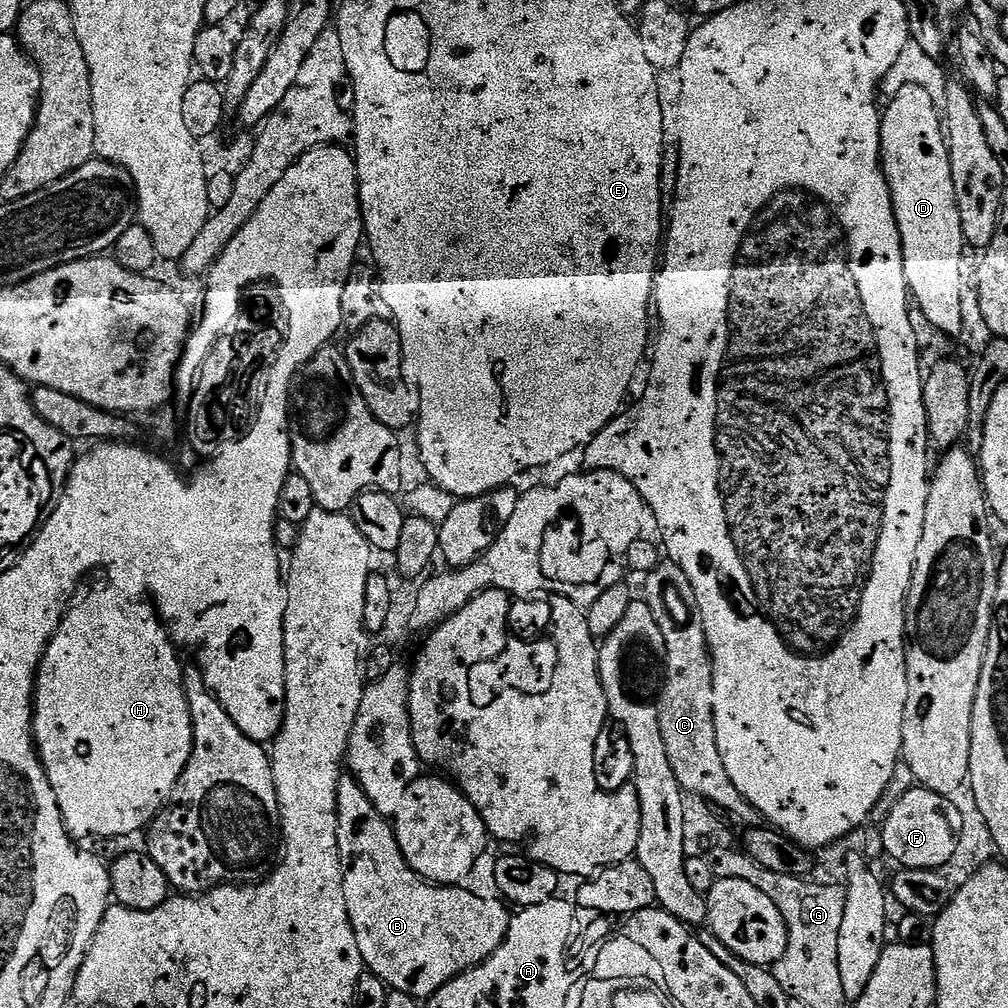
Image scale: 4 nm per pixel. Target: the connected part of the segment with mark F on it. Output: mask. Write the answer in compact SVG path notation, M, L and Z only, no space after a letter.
M912 786L892 804L888 817L882 823L883 851L892 860L897 860L900 868L943 869L951 865L954 858L956 836L962 826L958 809L946 796L932 792L929 788Z

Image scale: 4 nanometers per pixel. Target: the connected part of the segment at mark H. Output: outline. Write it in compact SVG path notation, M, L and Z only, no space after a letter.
M111 583L96 584L77 591L65 611L60 625L52 635L52 640L40 660L40 669L36 672L36 691L32 710L32 734L36 741L36 751L44 763L44 773L54 790L54 798L60 807L64 827L73 837L79 836L128 836L131 832L147 829L148 825L164 807L168 796L174 790L182 770L192 753L192 719L190 706L186 702L184 689L185 669L180 668L180 656L177 645L173 644L164 621L156 613L151 603L140 600L127 600L119 587Z

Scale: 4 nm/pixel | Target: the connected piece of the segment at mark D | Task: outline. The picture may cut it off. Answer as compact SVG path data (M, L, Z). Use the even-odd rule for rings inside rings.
M904 85L890 96L888 109L880 117L880 167L888 179L894 214L902 238L904 273L908 291L915 307L926 314L935 331L959 337L962 330L961 307L958 302L958 264L966 256L966 243L951 178L951 158L948 157L948 142L942 123L942 112L931 101L929 94L918 85Z

